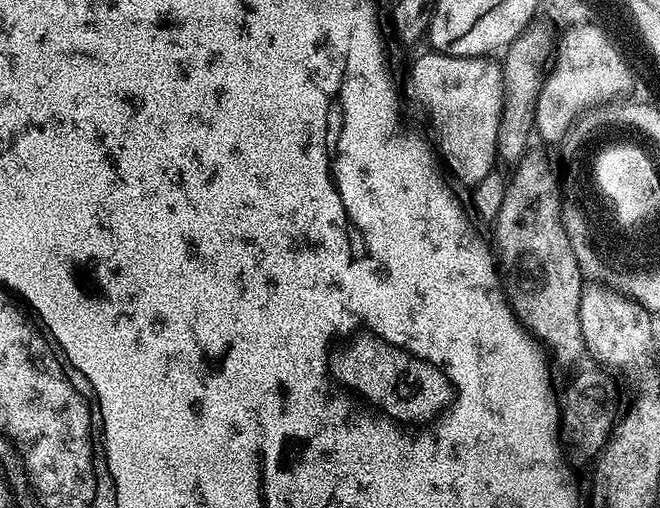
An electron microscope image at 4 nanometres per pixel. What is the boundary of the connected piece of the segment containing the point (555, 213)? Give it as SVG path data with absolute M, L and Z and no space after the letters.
M532 150L521 156L515 165L516 173L511 173L507 181L505 198L494 219L496 225L494 252L498 257L498 271L502 277L504 295L508 297L508 304L517 320L540 341L545 349L550 350L555 359L557 356L562 363L572 364L586 352L582 326L578 322L582 273L575 258L572 237L562 219L560 184L556 181L551 166L539 156L540 154L539 151Z

